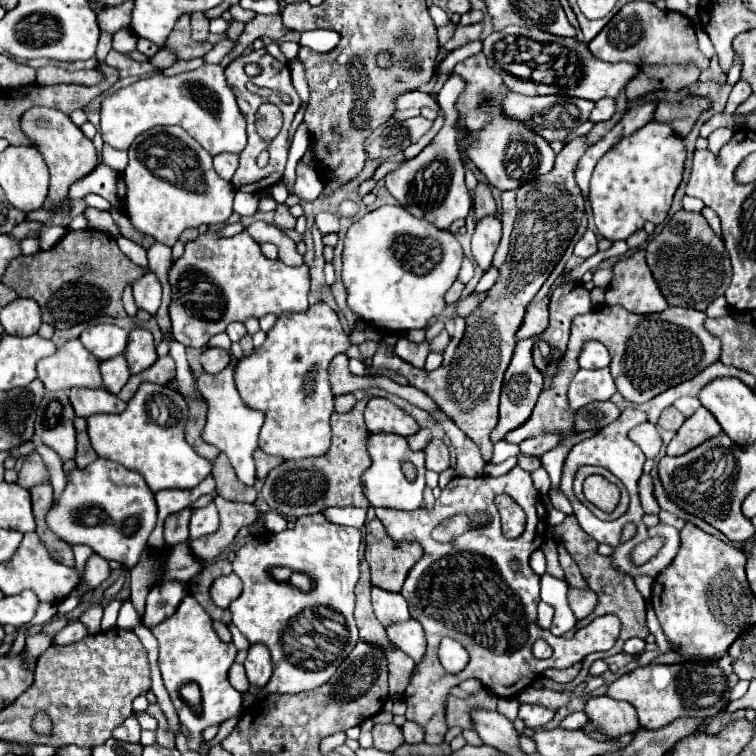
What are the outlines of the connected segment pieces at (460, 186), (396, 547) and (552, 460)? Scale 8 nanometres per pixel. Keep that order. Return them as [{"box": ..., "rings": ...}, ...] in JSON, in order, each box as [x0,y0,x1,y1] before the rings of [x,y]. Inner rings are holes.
[{"box":[384,75,472,229],"rings":[[[458,75],[450,77],[444,83],[438,95],[438,105],[442,107],[442,111],[446,111],[446,121],[442,129],[430,141],[430,145],[426,145],[416,157],[406,159],[404,163],[400,163],[398,169],[386,173],[384,177],[386,189],[406,211],[410,211],[418,219],[426,219],[434,223],[438,229],[448,229],[456,219],[466,219],[472,209],[470,191],[466,189],[466,183],[464,183],[464,161],[460,157],[460,147],[456,139],[458,113],[454,109],[454,103],[462,89],[464,89],[464,81],[458,79]],[[436,161],[440,161],[440,165],[434,165]]]},{"box":[366,519,420,593],"rings":[[[380,519],[366,523],[366,561],[372,573],[372,585],[400,593],[402,583],[414,563],[420,559],[420,543],[394,541]]]},{"box":[540,429,599,489],"rings":[[[592,429],[585,432],[576,433],[572,439],[566,439],[566,441],[562,441],[558,447],[554,447],[552,451],[548,451],[548,453],[544,453],[544,455],[540,457],[540,461],[542,461],[542,467],[548,471],[548,475],[550,475],[550,479],[552,479],[552,489],[558,489],[558,485],[560,485],[562,463],[564,463],[566,455],[568,455],[570,447],[574,447],[578,441],[584,441],[584,439],[592,437],[598,431],[599,429]]]}]

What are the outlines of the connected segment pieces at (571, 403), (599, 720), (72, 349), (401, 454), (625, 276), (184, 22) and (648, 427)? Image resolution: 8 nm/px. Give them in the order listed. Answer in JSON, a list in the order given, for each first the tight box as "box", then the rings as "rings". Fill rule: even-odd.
[{"box":[568,369,616,411],"rings":[[[578,369],[568,387],[568,409],[576,411],[592,401],[606,401],[616,393],[610,369]]]},{"box":[584,695,640,737],"rings":[[[608,695],[594,699],[590,697],[584,705],[584,711],[592,721],[592,725],[584,727],[588,731],[600,731],[608,737],[620,737],[640,729],[634,707],[630,707],[630,703],[626,701],[610,699]]]},{"box":[38,341,102,391],"rings":[[[66,341],[54,355],[38,361],[38,379],[48,391],[68,391],[72,387],[102,387],[100,361],[78,341]]]},{"box":[360,433,424,511],"rings":[[[372,433],[368,437],[368,453],[372,457],[372,467],[368,471],[362,473],[360,481],[362,481],[362,489],[364,495],[368,497],[372,507],[392,507],[392,509],[404,509],[404,511],[412,511],[418,509],[422,505],[422,491],[424,491],[424,451],[412,451],[408,447],[408,441],[402,435],[396,433]],[[402,461],[410,461],[416,465],[418,469],[418,479],[414,483],[406,481],[404,473],[402,473]]]},{"box":[606,249,668,313],"rings":[[[640,249],[636,251],[632,257],[624,257],[620,259],[614,267],[614,277],[610,281],[610,285],[606,287],[606,305],[622,305],[626,307],[630,313],[660,313],[668,307],[668,303],[662,299],[662,293],[650,273],[650,267],[646,265],[646,253]]]},{"box":[166,15,214,59],"rings":[[[182,15],[166,43],[168,49],[174,49],[178,53],[178,59],[194,59],[194,57],[202,57],[206,55],[214,45],[204,41],[204,43],[196,43],[190,39],[190,29],[188,29],[188,23],[190,23],[190,15]]]},{"box":[630,423,660,459],"rings":[[[644,423],[642,427],[634,427],[630,431],[630,439],[642,449],[642,453],[648,459],[654,459],[660,451],[660,435],[658,435],[656,425],[652,425],[652,423]]]}]

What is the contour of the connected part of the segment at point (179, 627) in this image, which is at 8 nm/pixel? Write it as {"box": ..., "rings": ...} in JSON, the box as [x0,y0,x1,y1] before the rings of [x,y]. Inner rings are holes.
{"box":[152,595,242,751],"rings":[[[186,595],[178,607],[178,611],[160,623],[158,627],[152,629],[160,643],[160,671],[162,671],[162,681],[164,687],[170,693],[170,699],[178,711],[178,717],[182,725],[188,729],[188,749],[198,751],[202,745],[202,731],[210,725],[220,725],[226,719],[234,717],[242,709],[242,697],[240,693],[228,683],[228,669],[234,663],[236,657],[236,647],[234,643],[224,643],[216,635],[212,627],[210,615],[200,607],[200,603],[192,597]],[[186,683],[196,683],[202,693],[202,713],[196,715],[194,709],[180,697],[180,687]]]}

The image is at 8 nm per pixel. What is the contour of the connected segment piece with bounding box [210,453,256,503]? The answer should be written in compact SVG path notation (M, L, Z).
M220 453L210 463L212 463L212 477L216 481L216 495L228 501L244 501L244 503L256 501L254 487L246 487L244 483L240 483L240 479L232 471L232 465L228 463L224 453Z

